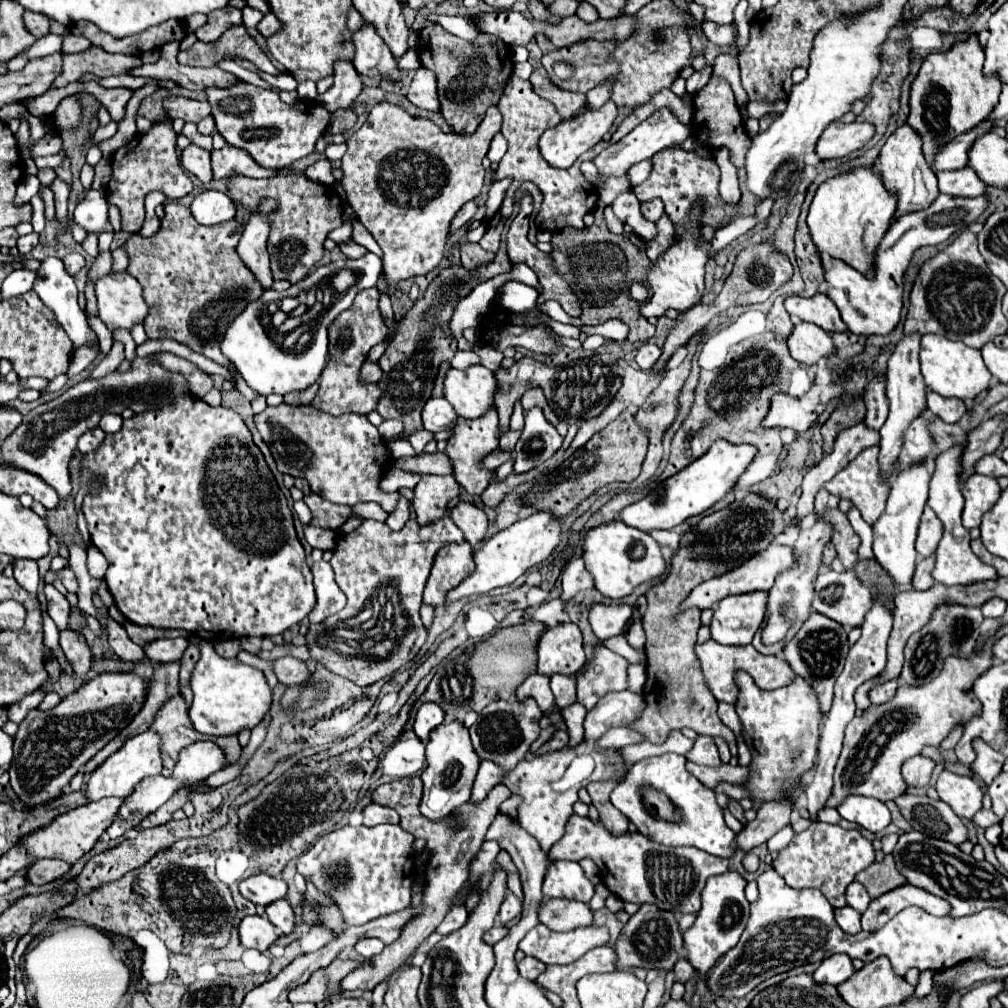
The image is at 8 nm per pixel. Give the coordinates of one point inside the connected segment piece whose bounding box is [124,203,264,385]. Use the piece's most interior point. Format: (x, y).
(195, 283)

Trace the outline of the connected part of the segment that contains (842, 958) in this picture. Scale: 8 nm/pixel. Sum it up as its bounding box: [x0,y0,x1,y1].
[814,953,854,985]

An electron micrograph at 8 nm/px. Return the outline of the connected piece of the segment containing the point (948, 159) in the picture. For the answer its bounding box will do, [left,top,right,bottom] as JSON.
[934,123,994,171]

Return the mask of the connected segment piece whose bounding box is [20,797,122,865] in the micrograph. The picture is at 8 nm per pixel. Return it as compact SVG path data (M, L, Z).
M106 797L102 801L92 801L88 805L82 805L78 809L72 809L72 811L56 817L52 825L22 839L20 845L24 845L28 849L28 853L36 859L50 857L50 859L60 859L60 861L74 865L84 853L88 853L96 845L100 835L114 823L120 805L122 805L122 799L118 799L118 797Z

